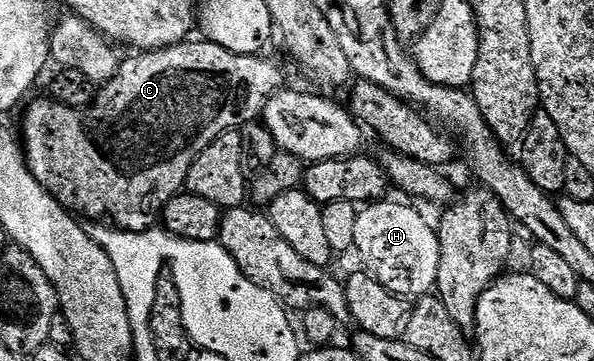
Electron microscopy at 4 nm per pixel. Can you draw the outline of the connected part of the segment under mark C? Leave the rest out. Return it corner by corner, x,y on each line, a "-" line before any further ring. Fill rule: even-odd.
185,40
178,46
168,46
164,50
140,52
135,56
128,56
132,58
126,60
124,58
119,63
113,78
99,87
98,92
100,92
100,95
97,98
95,95
94,101
87,112
84,110
71,110
68,106
60,106
51,100
36,102
25,112
24,144
22,142
22,146
26,151
27,169
36,178
40,187
48,191
63,209
69,212
84,210
86,217
105,218
108,221
105,223
130,234
143,234
151,231
151,226
155,222
157,225
158,215
167,202
185,189
188,173
196,157
214,140
218,140
218,136
222,136
228,130
240,130
244,128
247,122
252,122
255,118
257,121
261,117
266,103
271,98
276,97
285,85
284,76
279,68
270,62
263,62
263,57
251,54
234,54
207,40
192,41

